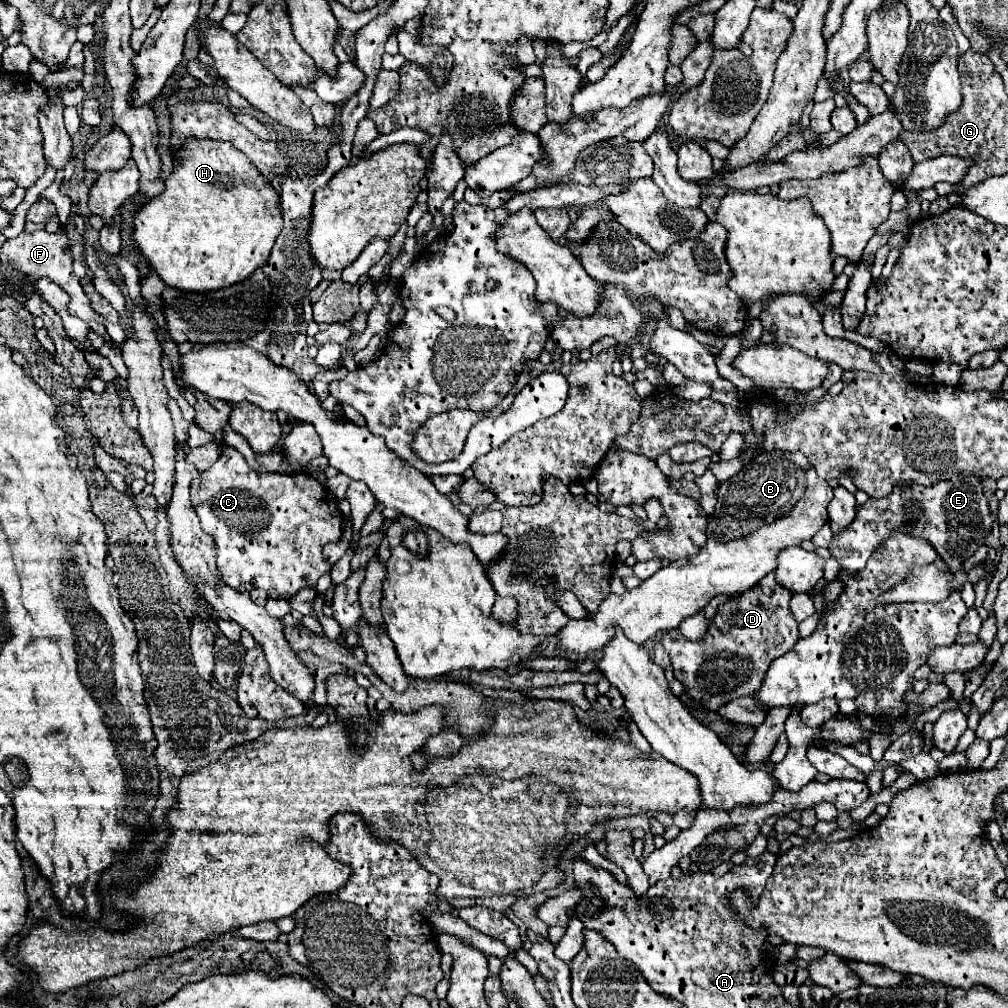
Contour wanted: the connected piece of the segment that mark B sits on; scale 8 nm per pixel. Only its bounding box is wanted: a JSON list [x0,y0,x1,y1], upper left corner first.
[556,450,832,664]

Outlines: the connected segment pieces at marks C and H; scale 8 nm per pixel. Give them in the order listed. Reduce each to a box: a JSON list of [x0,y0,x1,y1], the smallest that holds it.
[[190,446,342,598],[134,140,282,292]]

